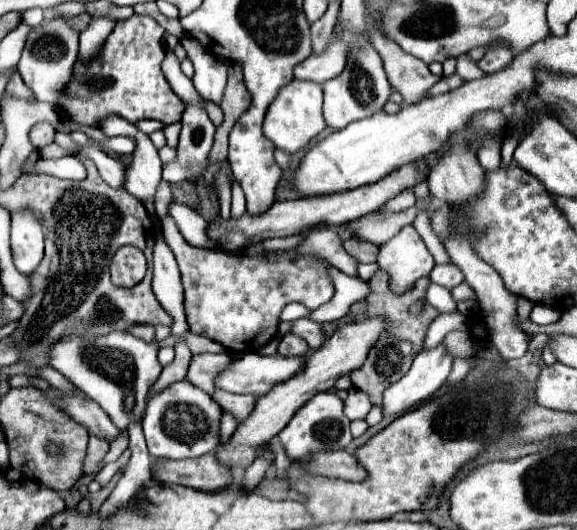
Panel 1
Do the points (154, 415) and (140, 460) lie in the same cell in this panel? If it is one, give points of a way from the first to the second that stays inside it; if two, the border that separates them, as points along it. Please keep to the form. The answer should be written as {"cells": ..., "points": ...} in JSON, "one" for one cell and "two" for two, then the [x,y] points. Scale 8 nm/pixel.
{"cells":"two","points":[[140,422],[142,424],[142,429],[144,432],[146,445],[148,446],[149,454],[153,457],[153,459]]}

